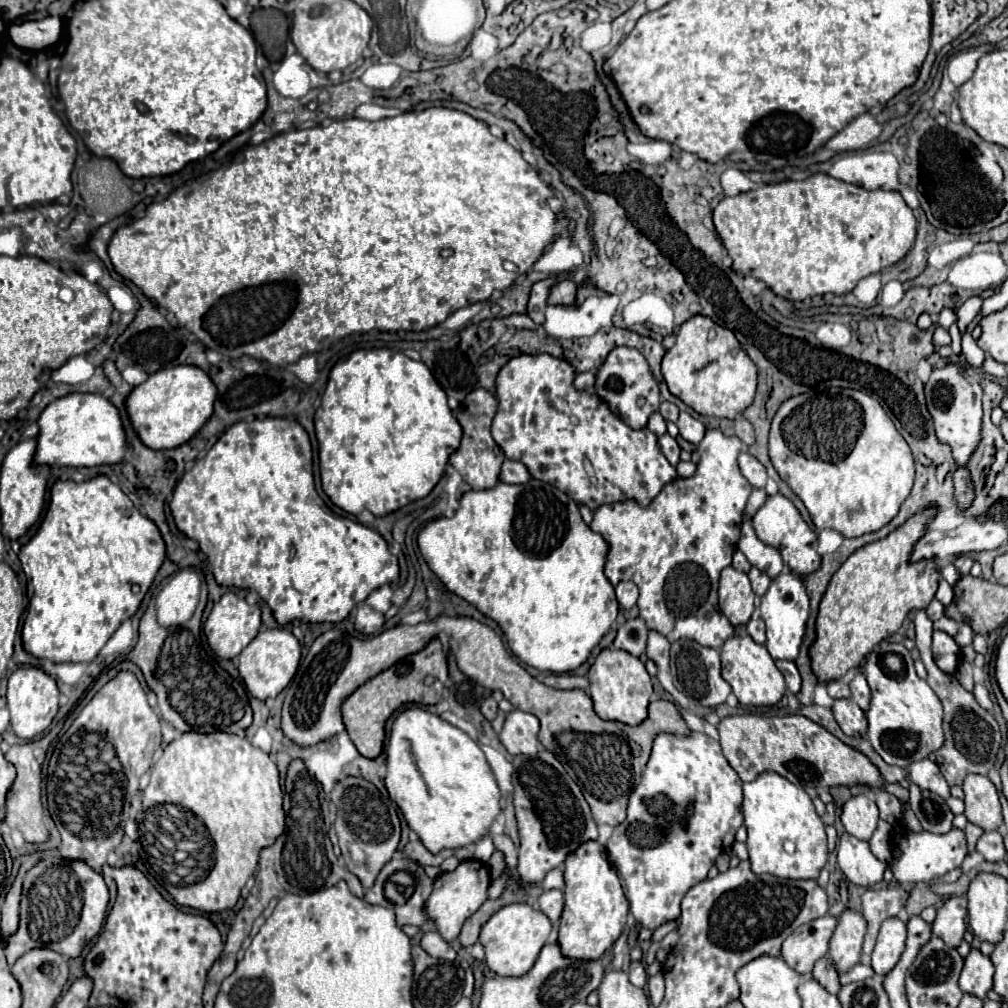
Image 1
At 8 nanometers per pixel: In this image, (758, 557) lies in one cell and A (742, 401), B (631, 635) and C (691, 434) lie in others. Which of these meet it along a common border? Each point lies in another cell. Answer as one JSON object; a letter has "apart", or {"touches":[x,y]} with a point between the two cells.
{"A":"apart","B":"apart","C":"apart"}

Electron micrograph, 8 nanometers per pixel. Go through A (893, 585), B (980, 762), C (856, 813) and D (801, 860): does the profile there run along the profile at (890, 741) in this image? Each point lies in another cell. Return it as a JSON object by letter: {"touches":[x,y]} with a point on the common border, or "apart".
{"A":{"touches":[871,651]},"B":{"touches":[942,713]},"C":"apart","D":"apart"}

